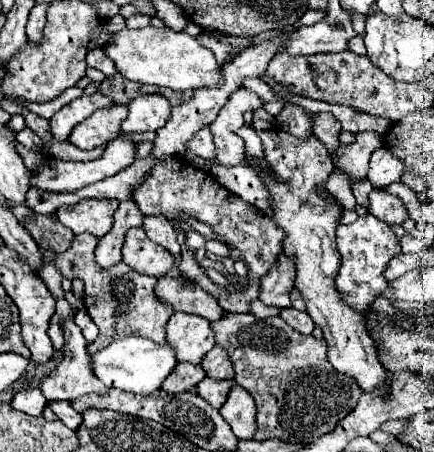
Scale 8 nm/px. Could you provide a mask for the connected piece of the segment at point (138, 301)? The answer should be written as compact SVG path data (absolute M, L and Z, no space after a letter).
M86 232L78 234L78 236L74 236L70 248L56 258L58 268L62 270L64 278L84 280L86 312L90 314L90 318L94 320L94 324L100 330L98 338L92 344L88 344L88 350L100 350L102 340L118 340L118 338L124 338L126 334L140 334L158 344L164 344L166 342L166 322L170 320L174 310L156 298L156 294L154 294L156 278L142 276L136 270L132 270L130 266L126 266L124 262L120 262L118 266L114 266L110 270L102 270L94 260L96 242L98 242L98 238L92 234L86 234Z

